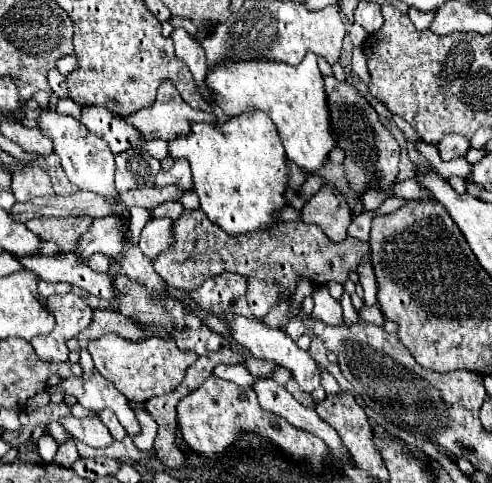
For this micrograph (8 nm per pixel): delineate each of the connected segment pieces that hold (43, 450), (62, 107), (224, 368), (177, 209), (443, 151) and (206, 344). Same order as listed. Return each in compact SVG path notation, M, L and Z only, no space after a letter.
M42 434L42 438L38 440L38 452L42 460L54 460L56 450L58 450L58 442L50 434Z
M62 100L62 104L56 104L56 112L78 119L80 117L80 106L72 100Z
M218 364L212 370L212 374L218 378L236 382L236 384L246 384L246 386L252 386L252 382L254 382L254 378L250 376L250 372L244 364Z
M174 200L162 202L160 206L156 206L156 208L152 210L152 214L154 214L156 218L166 216L166 218L170 218L170 220L176 220L176 218L178 218L182 212L184 212L184 208L182 208L178 202L174 202Z
M452 134L452 136L442 138L436 148L438 148L438 154L442 160L454 160L454 158L462 158L468 152L470 140L464 136Z
M186 314L186 326L188 326L186 332L174 336L180 350L192 350L198 356L204 356L220 348L222 338L216 332L212 332L208 326L204 326L194 314Z

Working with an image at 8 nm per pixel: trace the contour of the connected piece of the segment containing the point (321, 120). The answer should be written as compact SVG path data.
M306 54L298 66L280 62L240 62L216 66L208 74L208 86L216 92L216 104L228 116L250 108L264 110L278 128L286 160L300 166L306 176L316 174L328 162L328 154L336 148L324 80L314 54Z

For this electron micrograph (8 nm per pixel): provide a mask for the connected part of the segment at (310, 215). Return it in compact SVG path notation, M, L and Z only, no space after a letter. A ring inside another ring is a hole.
M322 186L300 210L306 224L318 224L332 242L344 242L352 220L346 198L330 186Z

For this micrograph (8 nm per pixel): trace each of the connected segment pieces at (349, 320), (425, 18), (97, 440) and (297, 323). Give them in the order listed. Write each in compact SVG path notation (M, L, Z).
M344 294L344 296L342 296L340 304L342 304L342 316L344 316L344 324L346 324L346 326L354 326L354 324L358 324L358 322L360 322L358 312L356 312L356 308L352 306L351 298L348 296L348 294Z
M408 10L408 16L410 16L410 20L414 22L414 26L418 28L418 30L426 30L430 24L432 24L432 20L434 20L434 12L428 12L428 14L424 14L424 12L420 12L420 10Z
M68 416L68 418L62 418L64 426L68 428L68 434L78 440L78 442L84 442L88 446L94 446L94 448L106 448L114 442L114 438L110 436L108 428L98 420L98 418L74 418L74 416Z
M299 316L293 318L293 320L286 326L285 331L289 336L292 336L294 340L302 336L302 334L307 333L307 329L304 326L302 318Z

